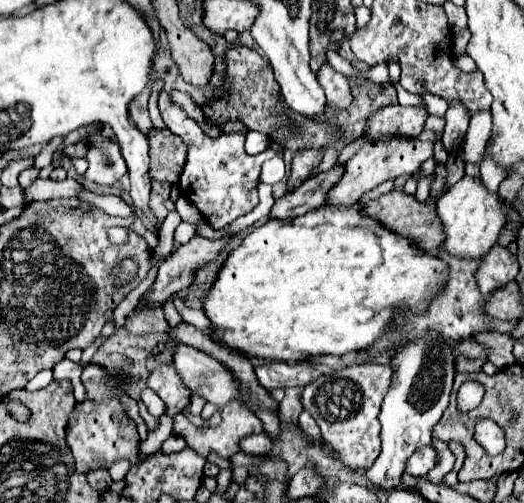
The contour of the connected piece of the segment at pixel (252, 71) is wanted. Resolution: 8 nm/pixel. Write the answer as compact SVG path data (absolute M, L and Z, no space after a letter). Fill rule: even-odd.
M236 47L226 53L228 65L228 89L230 97L222 101L214 101L212 105L204 107L204 117L226 123L230 119L242 119L248 129L270 133L278 123L280 103L278 103L278 83L272 79L272 69L268 63L248 47Z

